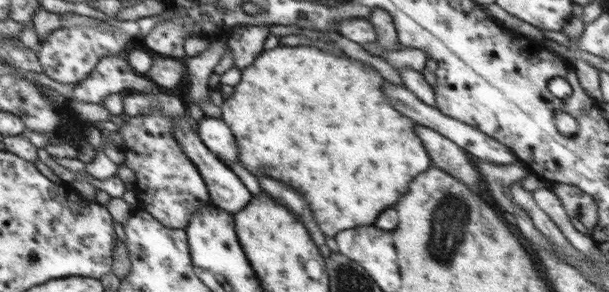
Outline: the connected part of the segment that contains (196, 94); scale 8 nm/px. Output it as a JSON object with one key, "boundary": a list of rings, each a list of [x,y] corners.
{"boundary":[[[220,34],[218,37],[210,38],[206,49],[200,54],[184,58],[187,67],[186,76],[190,83],[188,99],[191,99],[191,103],[198,104],[208,117],[221,117],[221,107],[210,102],[208,90],[210,76],[214,73],[214,67],[218,65],[218,61],[226,53],[226,46],[227,38]]]}

